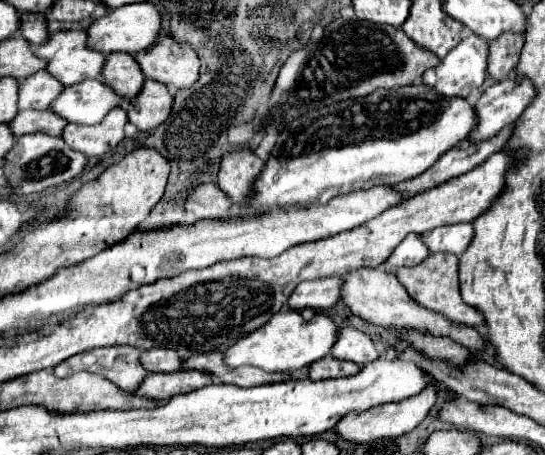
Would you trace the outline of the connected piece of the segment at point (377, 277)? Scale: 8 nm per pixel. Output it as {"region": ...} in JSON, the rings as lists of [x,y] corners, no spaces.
{"region":[[[365,268],[363,270],[351,270],[343,276],[343,302],[351,308],[351,312],[367,322],[373,322],[377,326],[383,328],[395,328],[395,330],[419,330],[419,332],[431,332],[431,334],[443,334],[453,338],[455,342],[479,350],[483,346],[483,338],[475,328],[451,322],[447,318],[443,318],[441,314],[435,314],[431,310],[425,310],[423,306],[415,304],[407,290],[399,284],[397,276],[387,274],[385,270],[379,268]]]}

